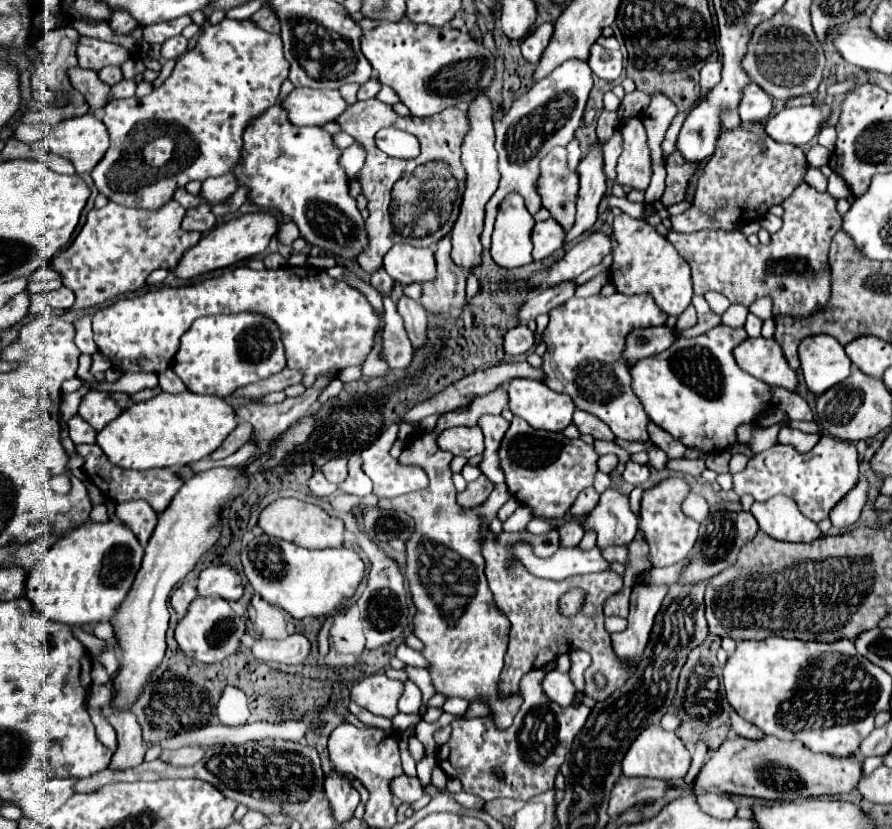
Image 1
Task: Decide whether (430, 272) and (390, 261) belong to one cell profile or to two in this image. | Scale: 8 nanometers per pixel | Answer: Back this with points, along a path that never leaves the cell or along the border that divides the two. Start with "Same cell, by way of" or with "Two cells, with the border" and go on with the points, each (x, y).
Same cell, by way of (410, 268)

